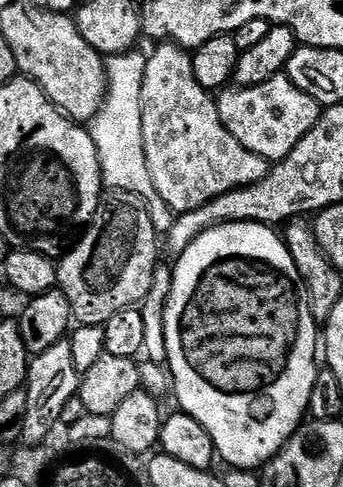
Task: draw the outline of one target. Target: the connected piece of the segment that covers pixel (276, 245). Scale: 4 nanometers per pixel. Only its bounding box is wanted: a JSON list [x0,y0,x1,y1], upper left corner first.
[163,221,318,470]

